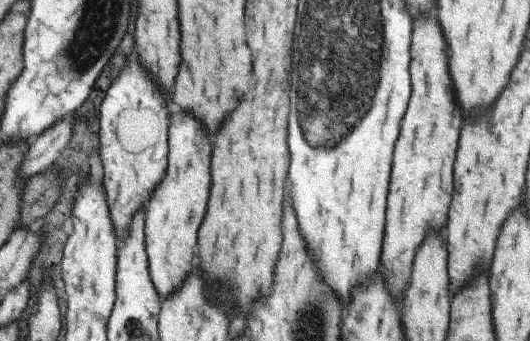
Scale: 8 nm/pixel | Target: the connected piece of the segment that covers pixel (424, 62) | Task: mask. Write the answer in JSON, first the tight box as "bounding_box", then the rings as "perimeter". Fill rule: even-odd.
{"bounding_box":[379,19,460,299],"perimeter":[[[416,19],[412,23],[409,55],[412,93],[394,143],[386,199],[386,225],[379,259],[379,267],[382,267],[379,275],[382,275],[384,287],[394,299],[400,299],[408,287],[406,283],[414,251],[422,243],[424,235],[428,231],[440,231],[446,225],[446,209],[452,195],[452,163],[460,129],[460,113],[450,89],[444,41],[436,21]]]}

